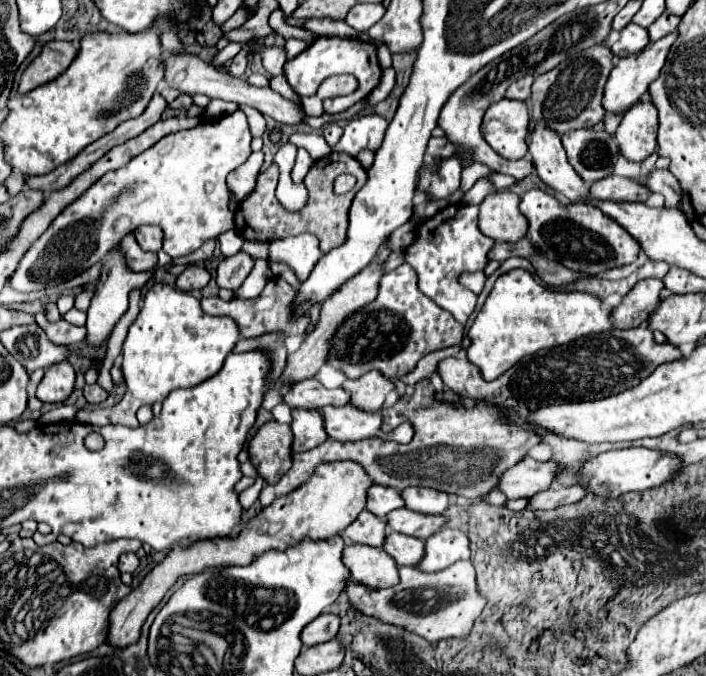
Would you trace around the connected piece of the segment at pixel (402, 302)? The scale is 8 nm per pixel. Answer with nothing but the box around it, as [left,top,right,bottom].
[328,263,464,379]

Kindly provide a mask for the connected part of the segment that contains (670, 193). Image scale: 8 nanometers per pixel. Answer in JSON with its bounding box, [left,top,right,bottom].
[646,169,680,209]

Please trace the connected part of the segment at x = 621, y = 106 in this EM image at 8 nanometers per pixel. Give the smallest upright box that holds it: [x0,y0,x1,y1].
[602,31,678,113]

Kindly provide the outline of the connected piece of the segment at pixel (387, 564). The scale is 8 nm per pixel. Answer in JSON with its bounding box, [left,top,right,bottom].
[344,545,398,589]

